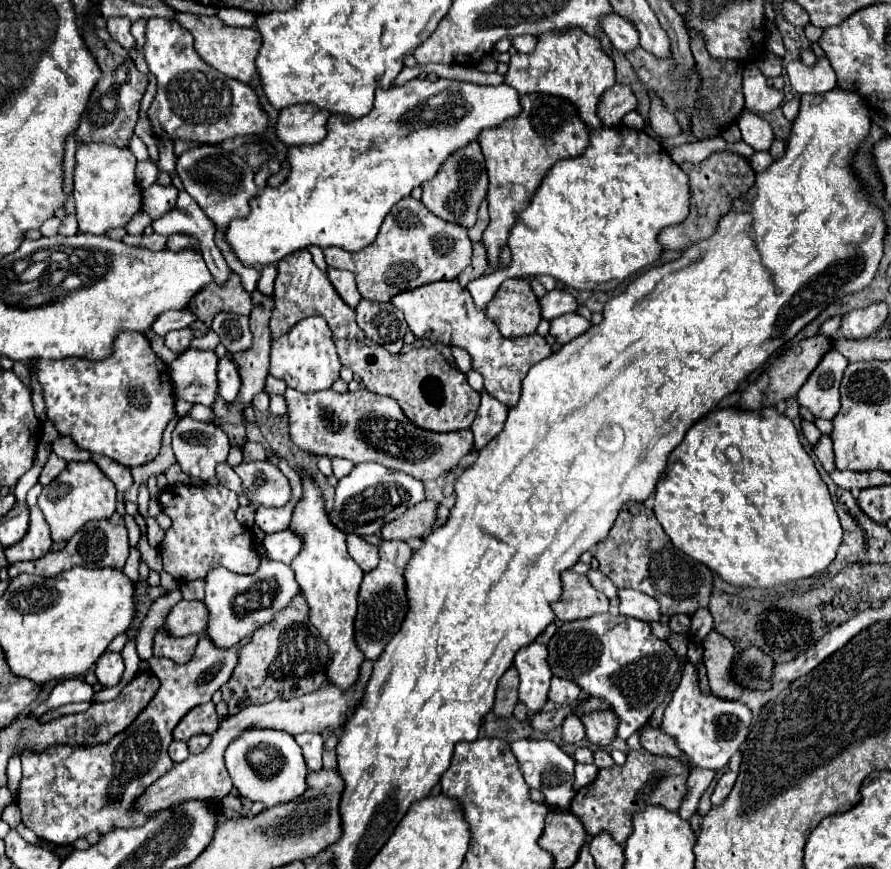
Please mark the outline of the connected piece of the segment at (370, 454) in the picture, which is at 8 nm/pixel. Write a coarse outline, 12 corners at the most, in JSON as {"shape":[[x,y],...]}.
{"shape":[[284,392],[314,456],[434,480],[472,430],[416,428],[388,396]]}

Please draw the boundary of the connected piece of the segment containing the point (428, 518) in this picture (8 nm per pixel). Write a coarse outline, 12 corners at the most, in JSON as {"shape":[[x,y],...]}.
{"shape":[[424,500],[382,528],[382,540],[432,532],[436,502]]}

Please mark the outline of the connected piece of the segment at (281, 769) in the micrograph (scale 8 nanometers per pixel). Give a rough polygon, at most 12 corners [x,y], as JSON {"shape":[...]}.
{"shape":[[248,728],[224,752],[240,796],[266,808],[306,790],[288,732]]}

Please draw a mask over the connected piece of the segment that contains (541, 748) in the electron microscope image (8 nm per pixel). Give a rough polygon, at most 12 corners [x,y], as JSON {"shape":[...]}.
{"shape":[[552,740],[510,744],[546,806],[568,808],[574,758]]}

